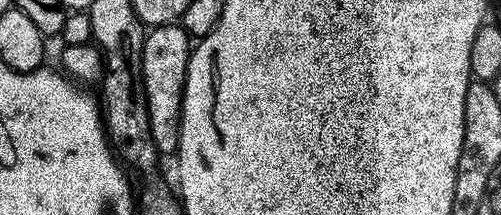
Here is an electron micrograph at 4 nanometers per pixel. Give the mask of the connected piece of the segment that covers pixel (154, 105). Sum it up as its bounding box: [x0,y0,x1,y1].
[143,23,192,156]

